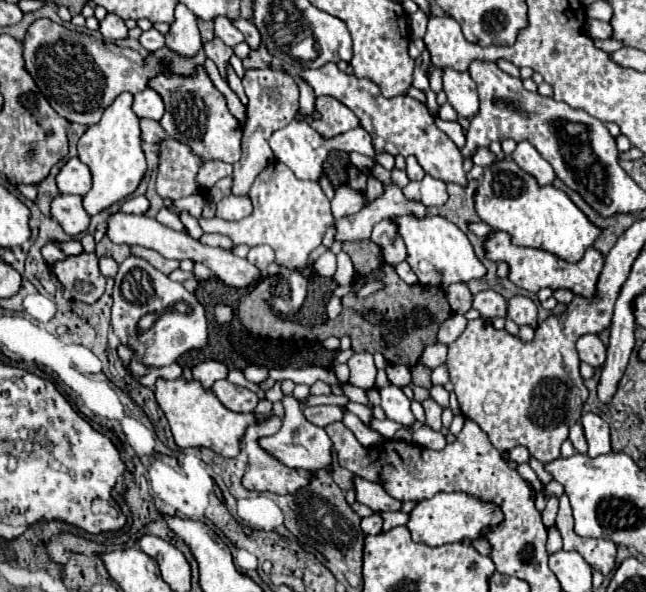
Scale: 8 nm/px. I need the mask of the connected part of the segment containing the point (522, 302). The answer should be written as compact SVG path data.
M513 296L507 302L507 318L511 318L519 326L537 326L537 306L527 296Z

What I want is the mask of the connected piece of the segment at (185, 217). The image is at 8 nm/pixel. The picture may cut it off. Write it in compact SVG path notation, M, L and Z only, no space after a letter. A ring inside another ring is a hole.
M183 210L179 216L181 216L181 222L185 224L187 232L189 232L193 238L201 238L203 230L201 230L201 226L199 226L199 220L197 220L197 218L193 218L187 210Z

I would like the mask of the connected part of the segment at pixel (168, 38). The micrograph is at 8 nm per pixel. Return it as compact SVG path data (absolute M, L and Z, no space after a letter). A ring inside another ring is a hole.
M181 2L175 8L175 20L169 32L165 34L165 44L181 56L195 56L197 50L201 48L201 34L197 28L197 18Z

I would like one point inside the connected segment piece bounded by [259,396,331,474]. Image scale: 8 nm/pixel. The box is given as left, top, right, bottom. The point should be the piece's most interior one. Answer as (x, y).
(305, 447)

